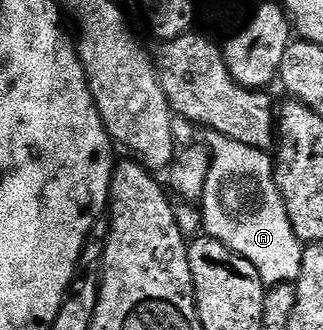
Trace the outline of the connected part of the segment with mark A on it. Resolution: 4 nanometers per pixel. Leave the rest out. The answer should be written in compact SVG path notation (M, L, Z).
M209 131L203 139L212 157L210 173L205 183L204 195L201 200L202 228L206 236L225 243L237 255L249 259L253 267L257 267L259 278L264 286L289 285L295 283L301 272L304 242L293 231L293 223L289 223L289 215L284 199L280 195L274 179L274 160L263 149L248 147L245 143L229 139L220 133Z

